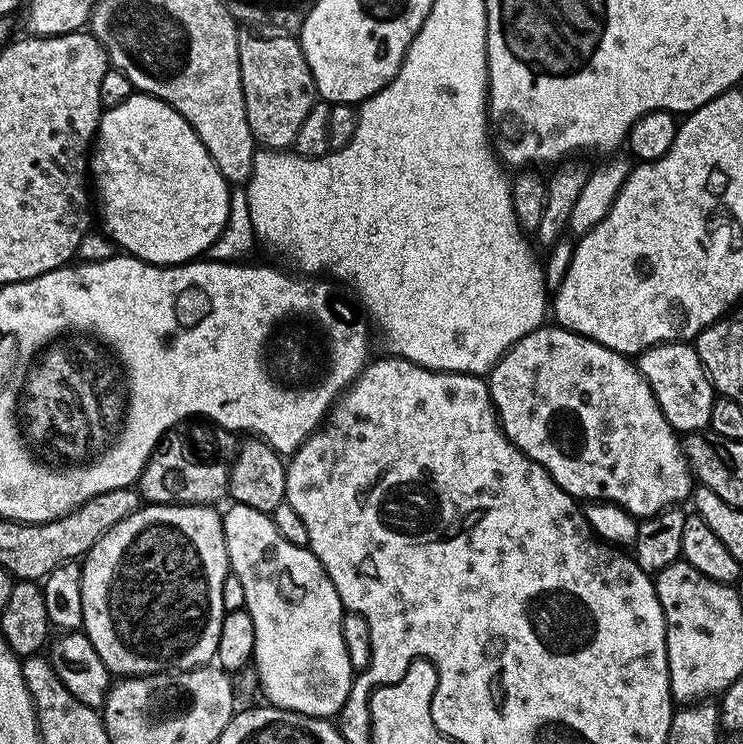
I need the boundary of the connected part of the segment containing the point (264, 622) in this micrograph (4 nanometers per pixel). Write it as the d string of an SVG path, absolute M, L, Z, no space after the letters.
M237 503L230 506L222 514L224 545L231 573L241 579L242 590L245 591L244 608L254 626L252 664L256 666L258 680L267 695L265 701L276 708L331 719L344 708L354 679L354 669L341 632L346 610L334 582L330 581L310 548L296 547L278 533L269 513Z

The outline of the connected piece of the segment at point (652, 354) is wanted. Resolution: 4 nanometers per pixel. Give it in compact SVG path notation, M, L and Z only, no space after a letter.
M691 343L656 344L653 348L639 353L638 367L662 414L677 433L696 434L709 427L714 389L712 381L708 379L708 372L702 366Z

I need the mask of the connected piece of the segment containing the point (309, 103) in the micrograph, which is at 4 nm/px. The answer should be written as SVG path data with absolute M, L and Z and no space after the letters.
M255 34L241 35L238 42L238 58L240 59L240 81L242 94L246 98L246 118L257 145L268 150L291 149L302 130L302 122L306 122L306 114L318 103L316 83L312 77L310 66L306 62L304 52L300 49L300 41L288 37L260 37Z

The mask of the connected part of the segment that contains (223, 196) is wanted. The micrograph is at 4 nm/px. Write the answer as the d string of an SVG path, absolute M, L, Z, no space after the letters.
M133 94L126 98L118 106L107 109L100 117L98 135L94 140L94 151L90 156L90 176L94 181L94 188L100 191L100 200L104 203L104 228L113 245L121 244L123 251L130 256L136 256L139 260L146 261L147 264L159 264L161 266L171 266L173 264L186 264L197 258L203 257L209 248L223 232L227 226L229 214L229 193L230 185L225 180L224 175L218 170L214 158L206 150L206 146L198 138L198 134L166 102L162 102L153 96L143 94Z

